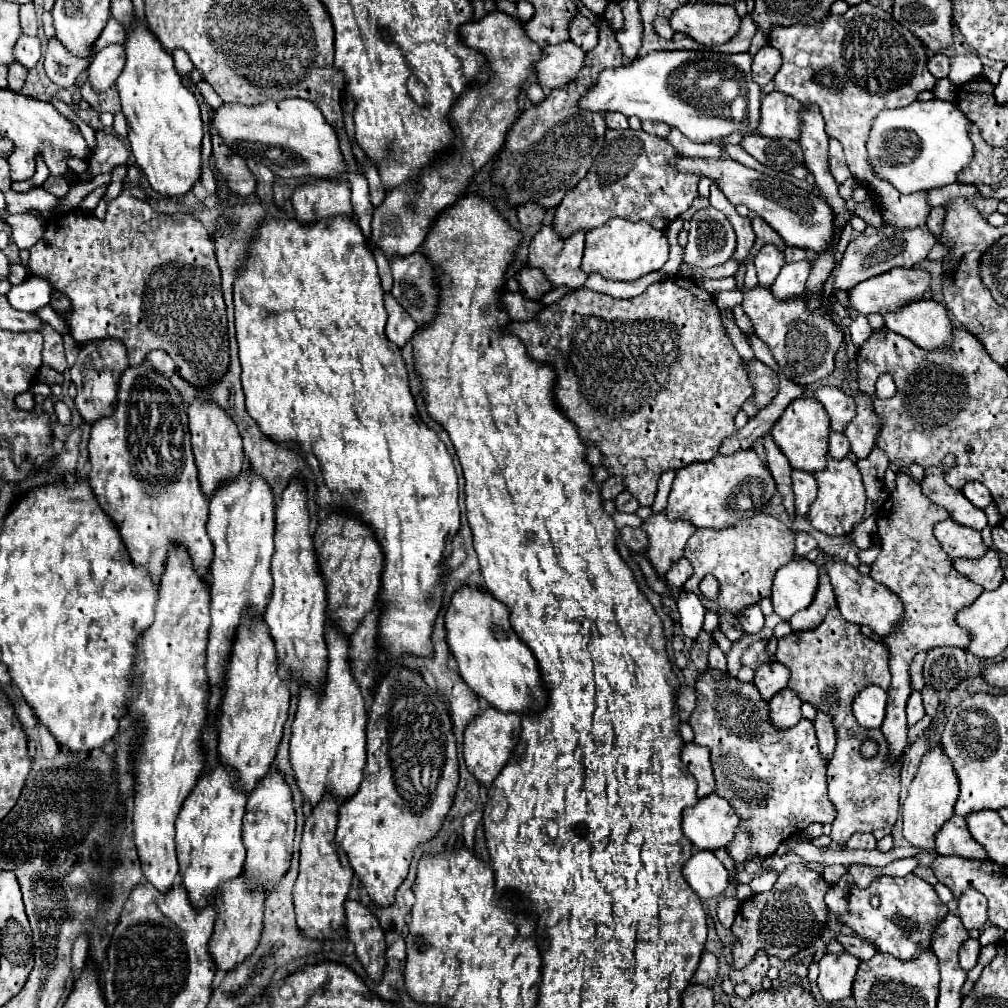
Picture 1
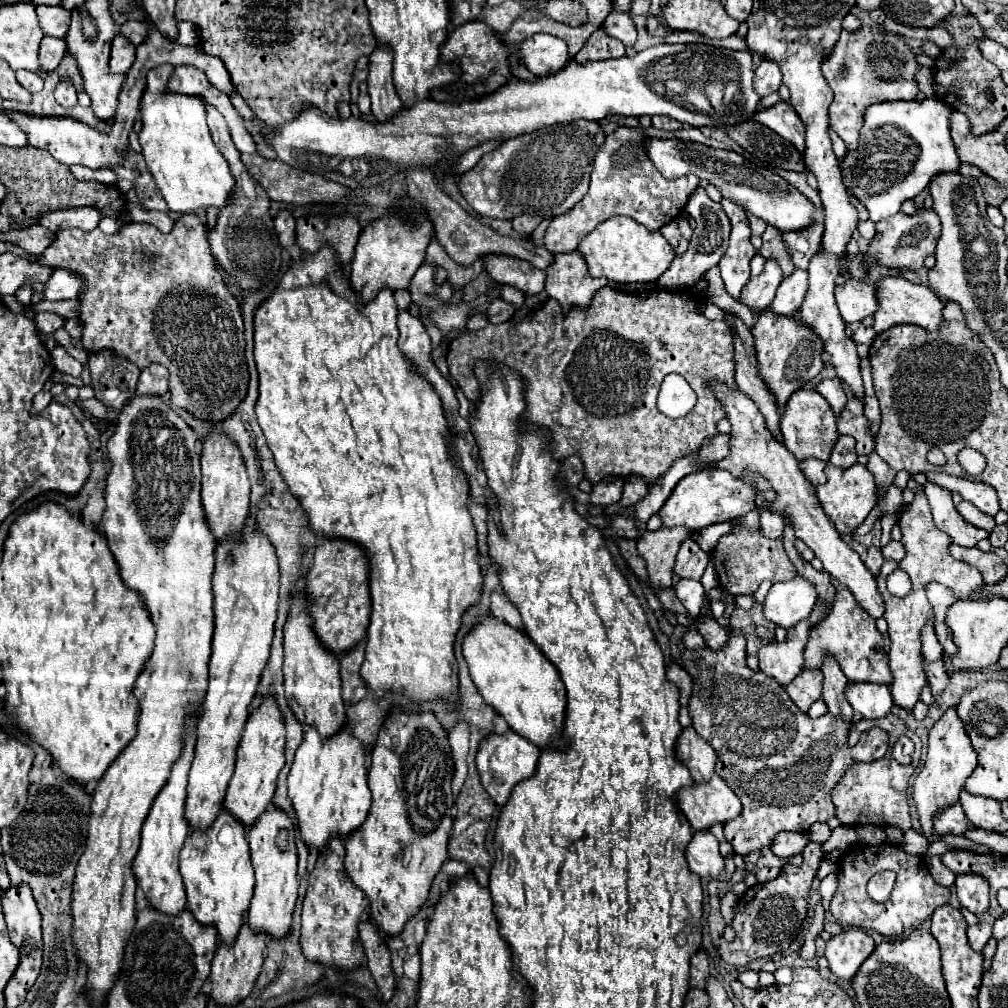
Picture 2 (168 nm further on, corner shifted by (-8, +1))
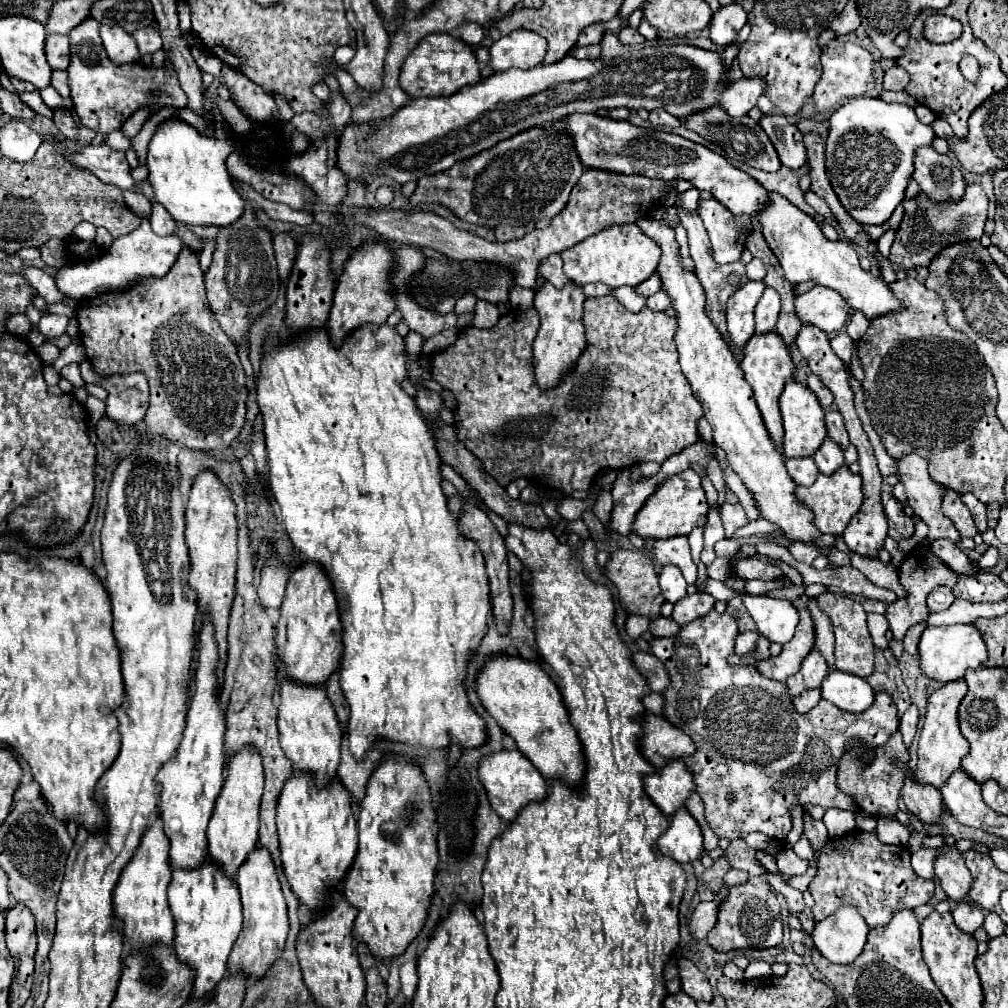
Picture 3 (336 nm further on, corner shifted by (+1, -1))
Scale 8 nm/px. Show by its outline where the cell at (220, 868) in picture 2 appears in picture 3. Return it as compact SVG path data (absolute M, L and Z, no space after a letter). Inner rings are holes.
M213 860L193 870L173 870L169 906L175 918L175 950L181 962L195 968L193 998L207 996L227 974L227 958L243 928L239 886Z

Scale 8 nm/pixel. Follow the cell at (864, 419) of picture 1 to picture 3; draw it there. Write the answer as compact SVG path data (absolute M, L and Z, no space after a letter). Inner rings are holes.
M827 412L825 416L827 422L827 434L833 442L837 442L841 446L841 450L845 450L849 446L849 434L845 434L845 424L839 412Z

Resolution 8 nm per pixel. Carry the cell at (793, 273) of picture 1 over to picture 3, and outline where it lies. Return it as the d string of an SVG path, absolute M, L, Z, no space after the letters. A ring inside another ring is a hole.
M767 288L755 308L755 330L757 334L771 332L775 328L777 316L781 310L781 300L779 294L773 288Z

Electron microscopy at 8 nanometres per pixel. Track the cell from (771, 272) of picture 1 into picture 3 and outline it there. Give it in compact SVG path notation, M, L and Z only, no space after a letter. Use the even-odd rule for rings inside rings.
M747 282L727 302L727 328L733 344L743 348L755 334L753 310L765 290L765 282Z

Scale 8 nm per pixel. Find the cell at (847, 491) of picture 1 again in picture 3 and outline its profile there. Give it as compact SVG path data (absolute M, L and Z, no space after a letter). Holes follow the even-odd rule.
M841 466L835 474L819 474L813 486L797 486L797 498L801 498L813 512L815 512L815 524L823 534L843 534L849 520L857 510L861 508L863 494L861 494L861 476L853 474L847 466Z

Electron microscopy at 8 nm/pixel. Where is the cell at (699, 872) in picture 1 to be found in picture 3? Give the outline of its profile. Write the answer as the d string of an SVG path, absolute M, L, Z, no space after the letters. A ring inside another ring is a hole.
M679 810L671 818L669 830L657 840L657 846L663 854L687 864L699 860L703 854L703 834L695 818L687 810Z

